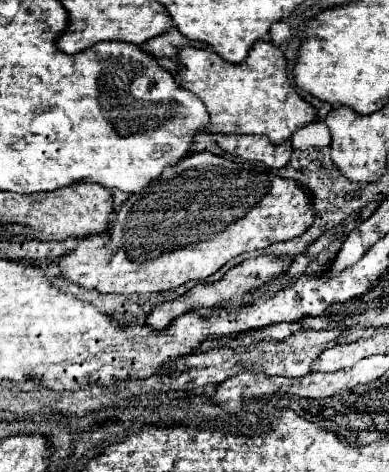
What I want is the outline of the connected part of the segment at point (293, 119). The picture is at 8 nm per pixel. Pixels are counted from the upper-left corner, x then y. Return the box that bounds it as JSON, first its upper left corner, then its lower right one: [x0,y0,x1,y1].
[174,41,316,145]

